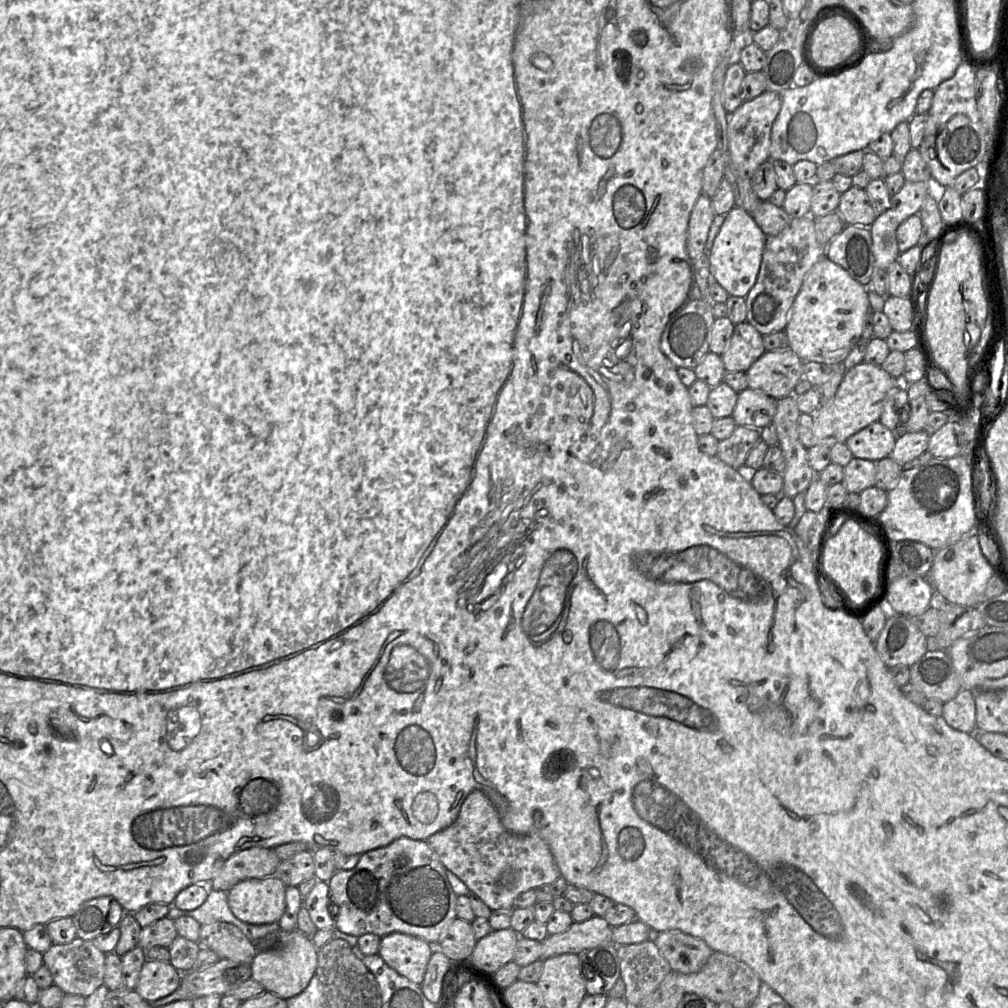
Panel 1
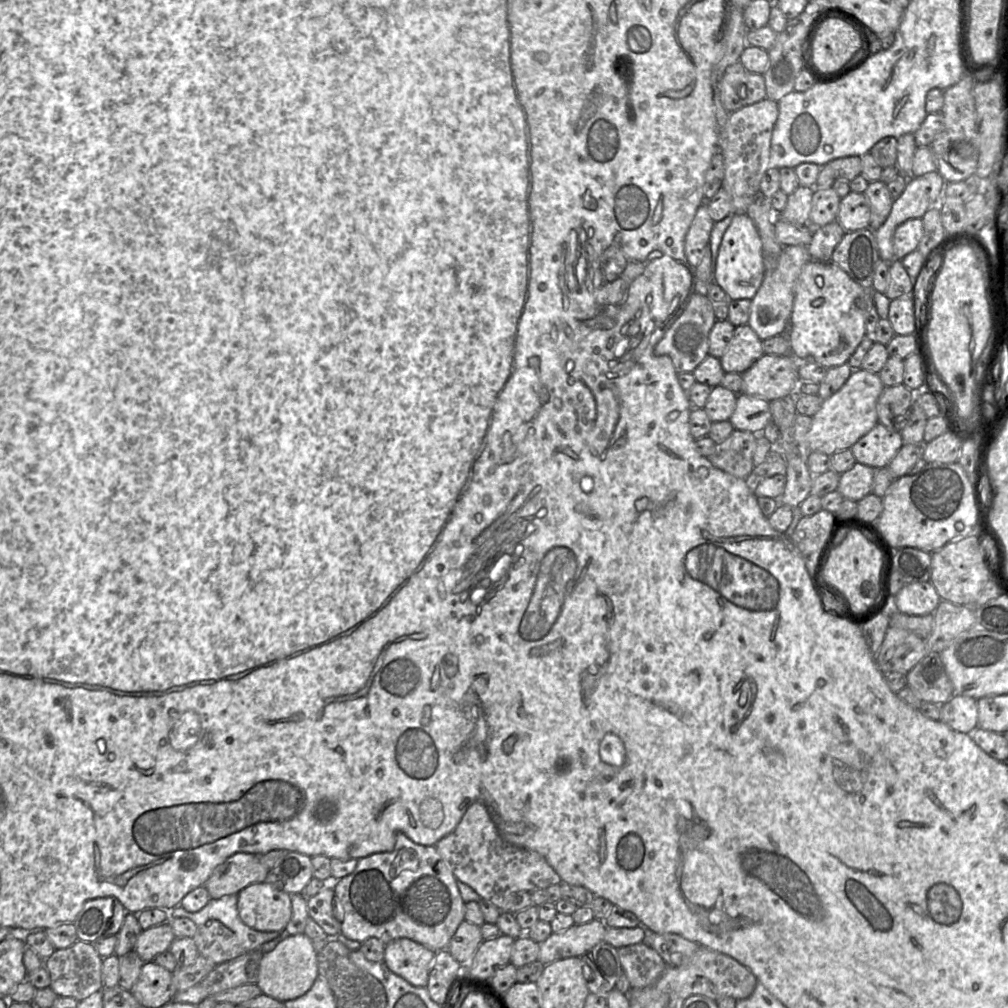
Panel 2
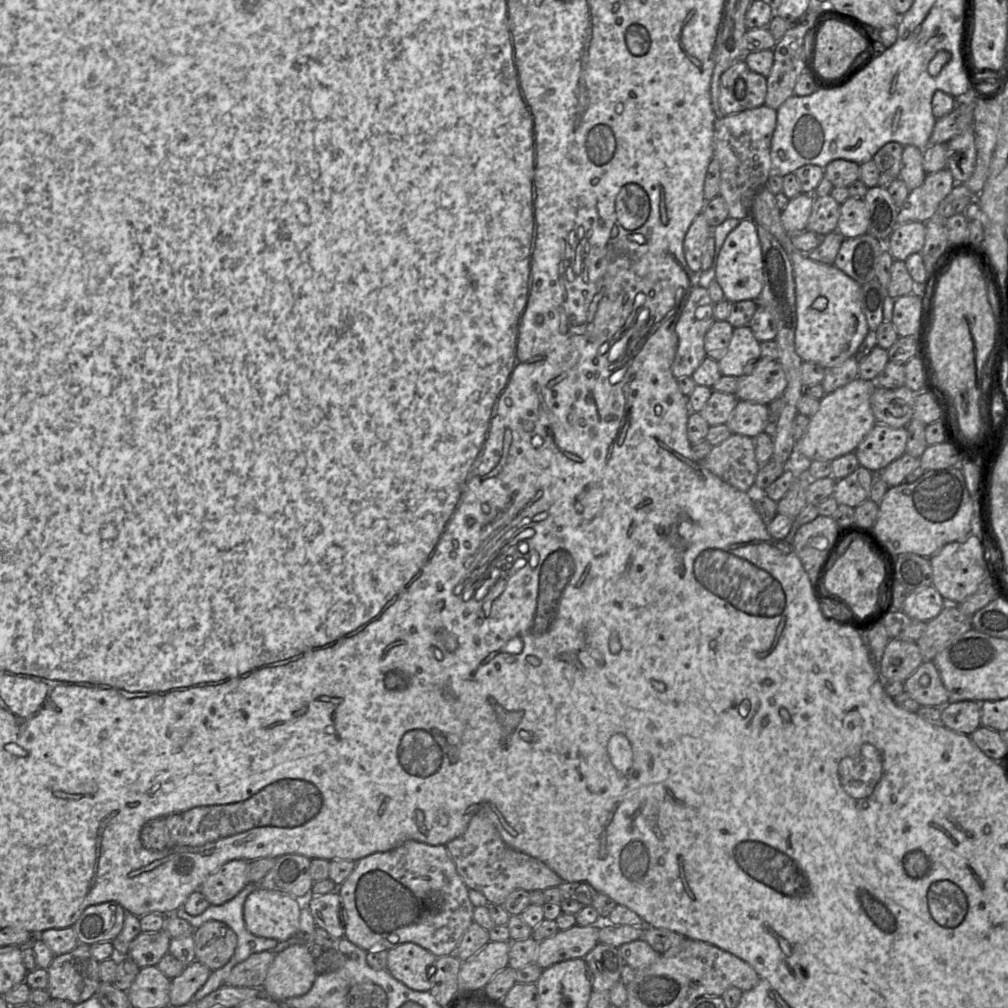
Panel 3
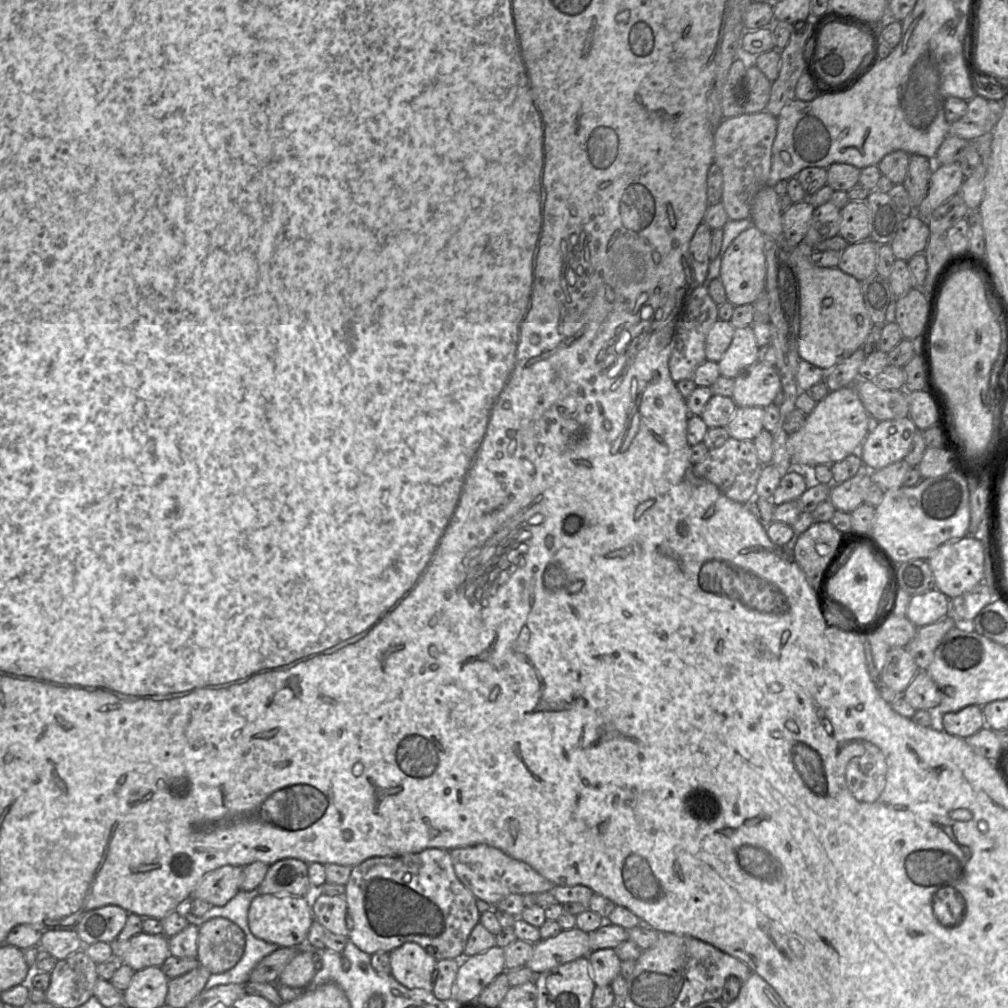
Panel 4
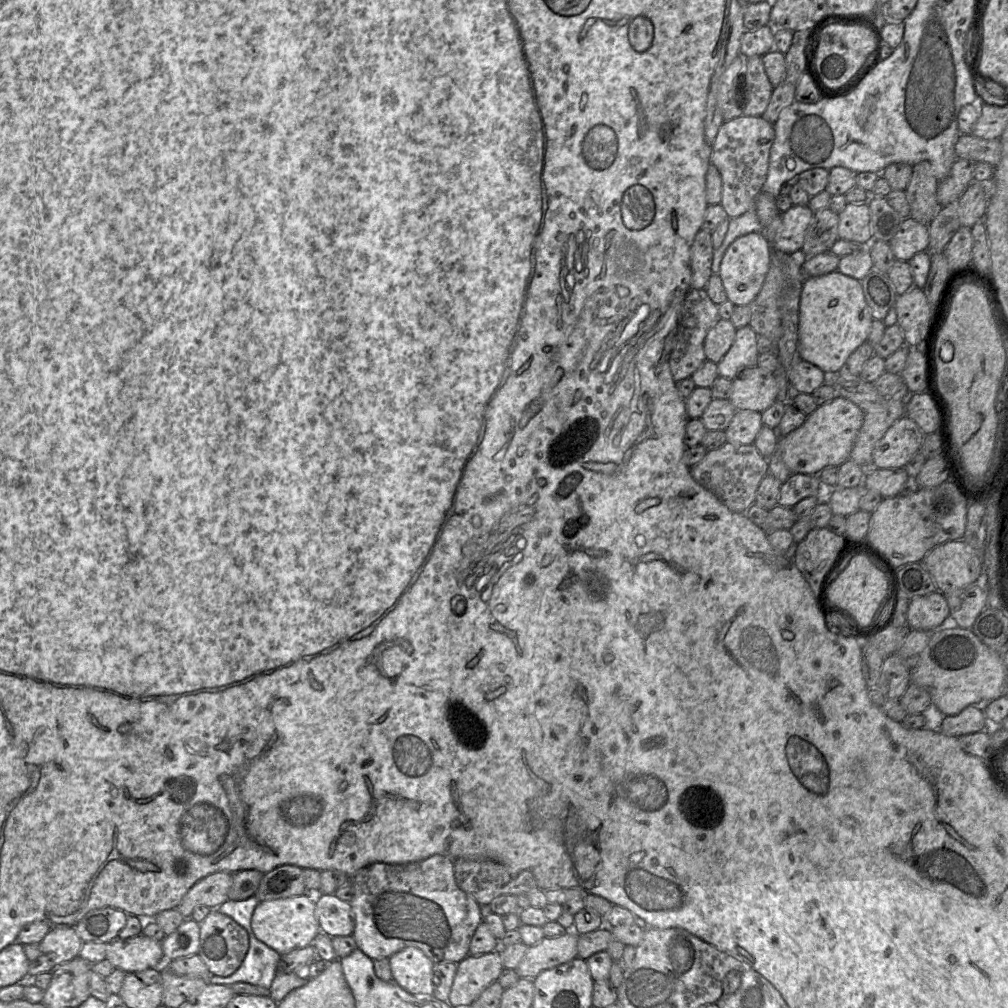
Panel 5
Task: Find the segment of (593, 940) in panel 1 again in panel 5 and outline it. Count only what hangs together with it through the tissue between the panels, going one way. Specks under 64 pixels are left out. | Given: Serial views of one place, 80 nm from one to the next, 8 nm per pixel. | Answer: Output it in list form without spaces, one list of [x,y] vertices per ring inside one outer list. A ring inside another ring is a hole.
[[[567,931],[558,937],[544,937],[529,946],[515,971],[522,979],[534,979],[544,970],[567,963],[578,957],[578,934]]]

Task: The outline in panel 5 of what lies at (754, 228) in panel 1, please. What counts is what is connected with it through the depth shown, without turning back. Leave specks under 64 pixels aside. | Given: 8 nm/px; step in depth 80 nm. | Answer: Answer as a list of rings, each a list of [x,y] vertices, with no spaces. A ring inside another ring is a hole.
[[[751,232],[738,237],[729,245],[720,264],[727,299],[735,306],[750,305],[759,293],[770,269],[773,248],[762,232]]]

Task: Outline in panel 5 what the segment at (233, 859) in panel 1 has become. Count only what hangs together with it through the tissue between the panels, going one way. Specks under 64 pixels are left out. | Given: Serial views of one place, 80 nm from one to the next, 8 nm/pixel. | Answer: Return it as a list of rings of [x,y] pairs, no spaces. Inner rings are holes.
[[[215,872],[204,877],[190,888],[176,909],[184,919],[189,919],[198,905],[206,905],[211,909],[218,908],[228,900],[233,874]]]

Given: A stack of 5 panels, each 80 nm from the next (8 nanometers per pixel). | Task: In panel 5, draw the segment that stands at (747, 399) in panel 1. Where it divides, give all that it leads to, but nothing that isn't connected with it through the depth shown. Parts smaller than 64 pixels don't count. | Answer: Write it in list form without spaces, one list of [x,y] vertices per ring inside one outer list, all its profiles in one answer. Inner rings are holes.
[[[736,410],[725,430],[727,442],[731,444],[752,444],[762,427],[760,412]]]

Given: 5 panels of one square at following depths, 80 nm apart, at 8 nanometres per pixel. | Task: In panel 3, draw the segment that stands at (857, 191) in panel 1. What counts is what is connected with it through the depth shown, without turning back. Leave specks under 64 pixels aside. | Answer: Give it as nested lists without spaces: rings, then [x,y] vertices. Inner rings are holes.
[[[850,196],[840,206],[837,231],[844,238],[853,238],[868,232],[869,210],[864,198]]]

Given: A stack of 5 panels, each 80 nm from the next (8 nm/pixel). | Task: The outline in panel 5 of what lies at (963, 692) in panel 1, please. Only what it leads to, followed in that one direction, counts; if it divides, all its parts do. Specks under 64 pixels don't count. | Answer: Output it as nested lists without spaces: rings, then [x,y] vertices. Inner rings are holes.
[[[980,702],[964,708],[957,715],[947,715],[942,722],[942,733],[960,737],[986,729],[985,708],[989,702]]]

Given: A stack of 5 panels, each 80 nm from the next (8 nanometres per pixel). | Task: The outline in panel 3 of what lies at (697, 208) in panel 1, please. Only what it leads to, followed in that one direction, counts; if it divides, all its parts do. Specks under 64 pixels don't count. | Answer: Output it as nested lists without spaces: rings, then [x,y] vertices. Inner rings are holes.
[[[703,213],[690,225],[684,238],[684,254],[689,268],[696,274],[702,272],[702,256],[707,239],[712,235],[712,226]]]

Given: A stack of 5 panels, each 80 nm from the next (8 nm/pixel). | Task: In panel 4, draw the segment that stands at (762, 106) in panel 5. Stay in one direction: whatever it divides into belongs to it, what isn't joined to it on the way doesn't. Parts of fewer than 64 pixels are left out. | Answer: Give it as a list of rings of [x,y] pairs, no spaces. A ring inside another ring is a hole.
[[[748,64],[747,96],[745,96],[744,113],[757,113],[766,110],[772,82],[755,65]]]

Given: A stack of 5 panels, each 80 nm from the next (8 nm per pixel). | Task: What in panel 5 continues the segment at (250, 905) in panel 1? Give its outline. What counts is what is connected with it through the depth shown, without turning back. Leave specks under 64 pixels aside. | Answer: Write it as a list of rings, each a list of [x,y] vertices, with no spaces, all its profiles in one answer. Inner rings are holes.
[[[305,893],[259,902],[251,918],[251,927],[256,938],[280,955],[312,945],[313,940],[321,932],[316,918],[315,895]]]

